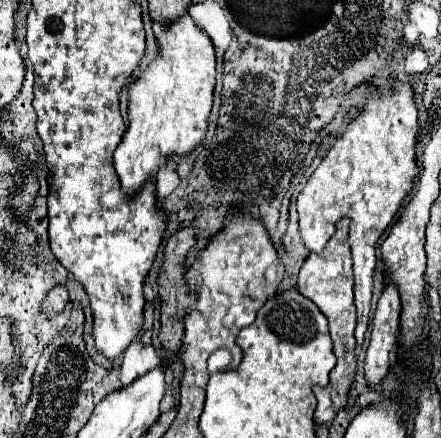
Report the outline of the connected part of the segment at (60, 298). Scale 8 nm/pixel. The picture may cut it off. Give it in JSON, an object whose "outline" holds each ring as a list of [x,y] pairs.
{"outline":[[[57,285],[57,287],[49,293],[49,297],[45,299],[43,311],[45,311],[47,315],[57,315],[57,313],[63,311],[65,305],[67,305],[67,289],[61,287],[61,285]]]}

